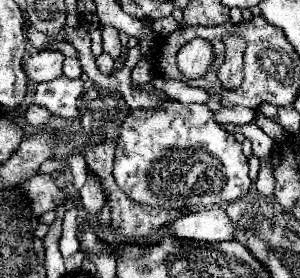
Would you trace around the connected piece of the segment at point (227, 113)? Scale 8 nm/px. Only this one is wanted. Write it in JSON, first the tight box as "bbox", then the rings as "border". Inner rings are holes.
{"bbox":[216,106,254,124],"border":[[[230,106],[230,108],[222,108],[216,112],[216,120],[222,120],[222,122],[230,122],[230,124],[246,124],[250,122],[250,114],[254,118],[254,110],[250,108],[244,108],[244,106]]]}

